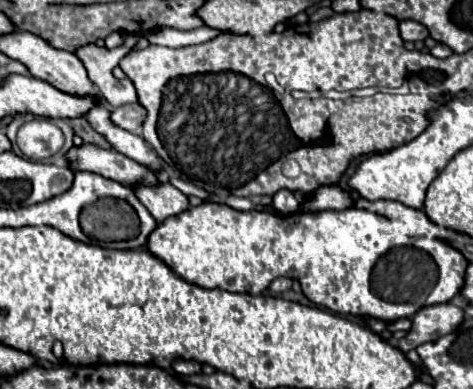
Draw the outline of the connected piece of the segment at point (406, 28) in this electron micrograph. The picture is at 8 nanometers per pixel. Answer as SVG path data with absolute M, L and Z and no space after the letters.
M406 19L406 21L400 21L400 35L404 41L424 41L428 37L428 29L418 23L418 21L412 21L412 19Z

